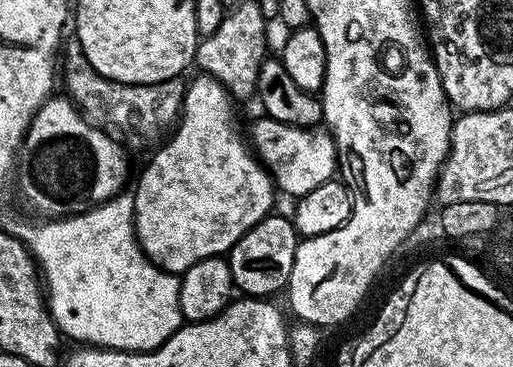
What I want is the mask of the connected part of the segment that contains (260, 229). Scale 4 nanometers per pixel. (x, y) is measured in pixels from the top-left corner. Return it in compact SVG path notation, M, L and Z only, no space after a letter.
M270 213L258 221L227 252L232 285L237 292L248 297L272 297L275 291L283 292L288 285L290 269L294 269L294 253L298 232L287 214Z

